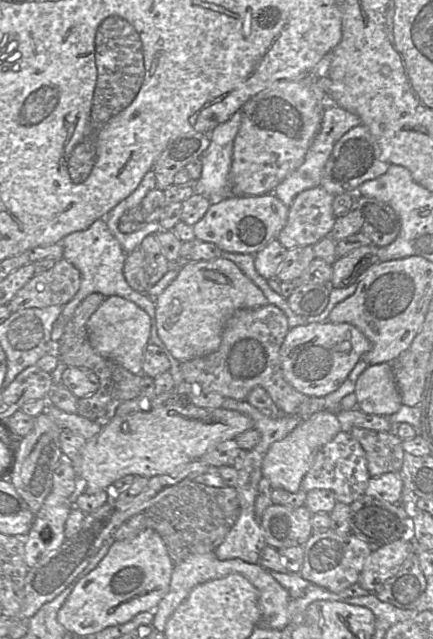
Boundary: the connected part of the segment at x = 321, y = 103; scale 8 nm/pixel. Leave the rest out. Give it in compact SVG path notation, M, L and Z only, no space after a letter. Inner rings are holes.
M316 73L295 80L279 81L251 97L238 111L241 123L234 139L230 170L233 196L260 196L273 193L275 187L297 169L318 133L327 106L326 94L316 84Z

